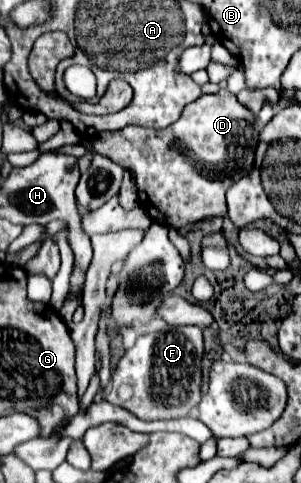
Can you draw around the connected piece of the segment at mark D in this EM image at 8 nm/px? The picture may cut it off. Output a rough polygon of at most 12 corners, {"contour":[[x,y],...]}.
{"contour":[[228,89],[166,129],[128,125],[92,151],[130,169],[174,229],[226,217],[250,175],[256,115]]}

